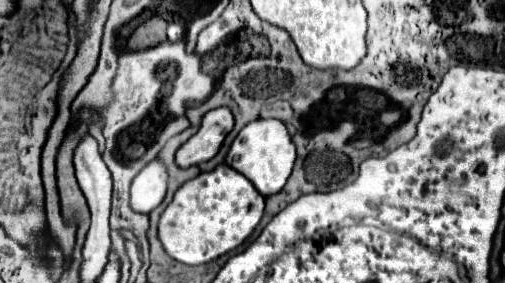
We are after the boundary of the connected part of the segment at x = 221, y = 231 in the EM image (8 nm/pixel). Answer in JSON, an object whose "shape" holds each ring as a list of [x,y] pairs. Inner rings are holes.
{"shape":[[[219,164],[215,170],[201,172],[197,178],[185,182],[177,190],[173,202],[161,214],[159,240],[173,260],[177,260],[181,264],[189,264],[189,266],[207,264],[207,262],[235,250],[237,246],[241,246],[245,242],[245,238],[249,238],[251,232],[261,222],[263,208],[265,208],[265,198],[255,190],[255,186],[243,174],[233,170],[231,166]]]}

